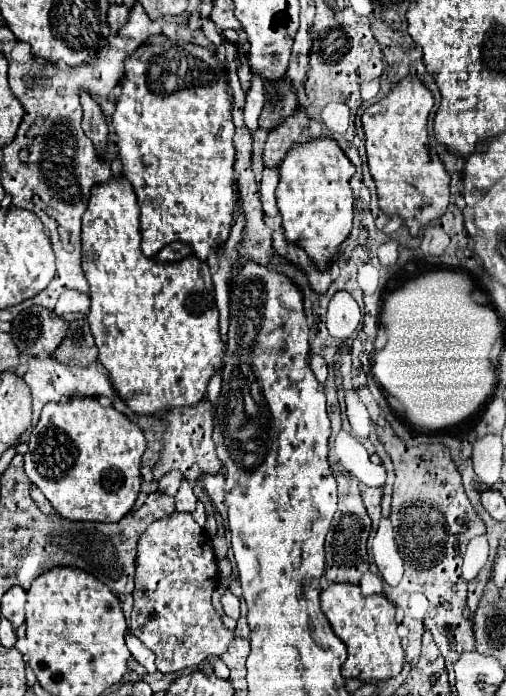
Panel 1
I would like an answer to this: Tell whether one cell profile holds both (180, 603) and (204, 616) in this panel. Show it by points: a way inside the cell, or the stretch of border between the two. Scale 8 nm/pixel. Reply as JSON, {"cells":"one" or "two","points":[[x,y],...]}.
{"cells":"one","points":[[195,603]]}

